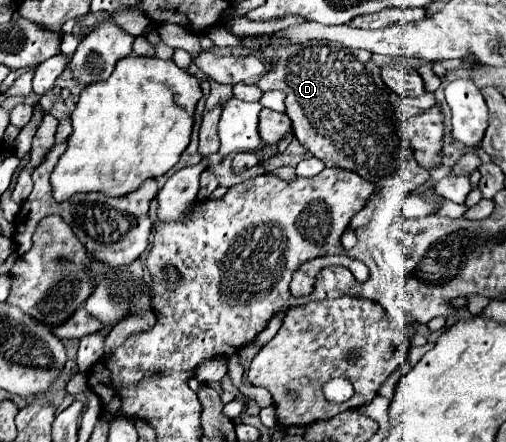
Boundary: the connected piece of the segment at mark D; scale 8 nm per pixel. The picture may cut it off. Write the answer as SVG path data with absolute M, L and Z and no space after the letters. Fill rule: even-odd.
M246 35L242 39L244 47L250 47L254 51L260 51L266 59L270 59L272 69L258 81L258 87L262 91L278 89L284 91L286 95L286 115L292 119L292 129L298 141L318 159L324 161L326 167L342 167L350 169L368 181L376 183L376 191L370 197L368 205L358 212L350 221L350 225L362 225L355 233L358 241L363 242L363 257L359 259L368 267L368 259L374 259L374 269L370 269L370 275L378 279L375 283L377 288L387 288L387 292L392 295L393 279L382 279L380 271L390 269L384 267L384 261L392 261L394 255L402 255L400 249L406 243L408 237L408 219L422 219L422 217L404 217L402 215L402 203L404 197L412 195L410 191L420 189L426 179L428 171L416 161L414 151L410 149L406 153L406 141L398 133L404 117L398 113L394 107L394 101L398 101L396 93L392 93L384 81L380 79L380 67L372 63L370 53L366 49L350 49L340 43L328 43L328 41L312 41L312 43L298 43L298 45L284 45L284 43L262 43L264 39L260 35Z

